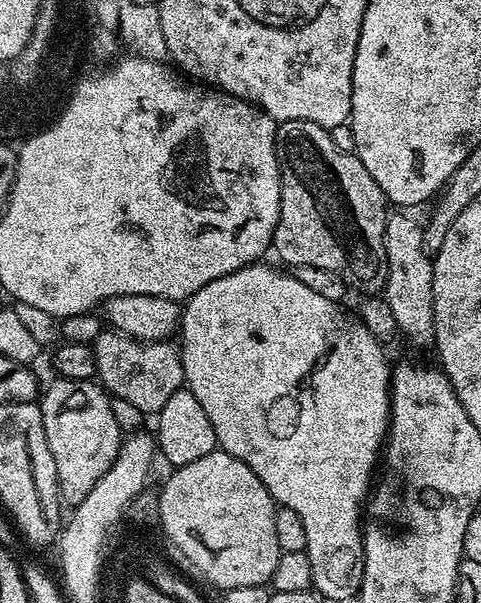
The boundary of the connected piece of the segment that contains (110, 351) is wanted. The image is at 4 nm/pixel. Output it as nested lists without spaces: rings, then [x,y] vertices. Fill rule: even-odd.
[[[105,329],[99,333],[95,339],[92,339],[94,349],[94,360],[96,361],[96,379],[99,384],[113,398],[120,401],[128,401],[131,405],[136,405],[136,409],[140,409],[143,416],[154,417],[160,409],[164,409],[168,397],[172,397],[172,393],[183,390],[186,382],[186,374],[182,368],[182,356],[177,346],[173,347],[173,342],[163,341],[160,343],[145,343],[139,339],[133,339],[127,335],[122,335],[119,331],[113,329]]]

